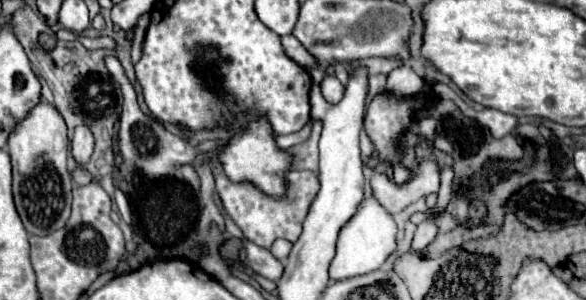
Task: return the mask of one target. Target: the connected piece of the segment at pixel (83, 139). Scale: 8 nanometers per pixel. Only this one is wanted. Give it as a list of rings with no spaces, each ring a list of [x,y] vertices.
[[[79,125],[75,129],[75,135],[71,139],[71,155],[77,165],[89,163],[93,155],[93,133],[89,131],[87,125]]]

